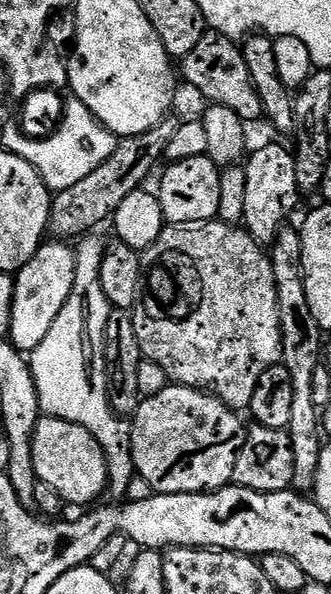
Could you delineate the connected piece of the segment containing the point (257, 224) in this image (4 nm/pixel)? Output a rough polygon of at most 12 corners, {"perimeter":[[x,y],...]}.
{"perimeter":[[259,146],[245,158],[241,222],[256,242],[301,199],[288,147]]}

